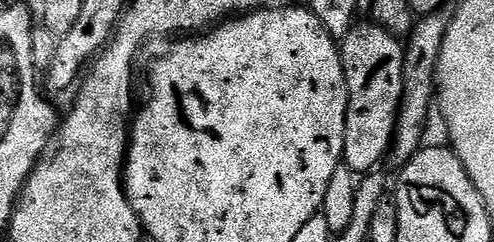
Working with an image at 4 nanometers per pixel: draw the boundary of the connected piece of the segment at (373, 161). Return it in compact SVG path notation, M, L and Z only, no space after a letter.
M358 22L341 37L340 51L348 94L342 164L354 174L373 173L392 146L404 86L404 44L373 22Z

